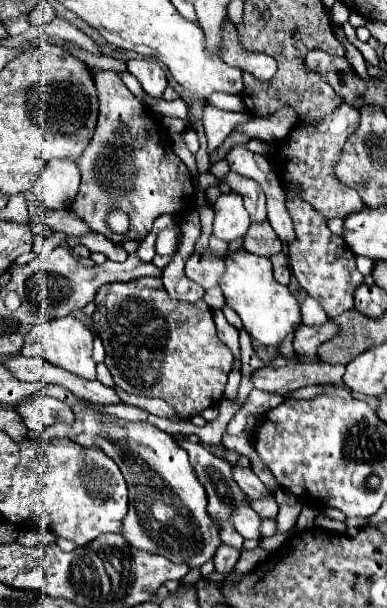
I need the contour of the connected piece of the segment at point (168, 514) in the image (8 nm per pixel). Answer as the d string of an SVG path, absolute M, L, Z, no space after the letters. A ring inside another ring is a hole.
M78 400L72 410L76 416L72 426L56 424L42 430L42 450L46 450L56 438L68 438L82 446L100 448L118 464L128 484L130 510L124 518L122 536L140 550L160 554L176 564L186 562L190 568L202 566L210 560L222 540L218 524L206 514L206 492L188 462L186 450L180 448L170 434L152 424L128 422L102 414L90 408L84 400Z

